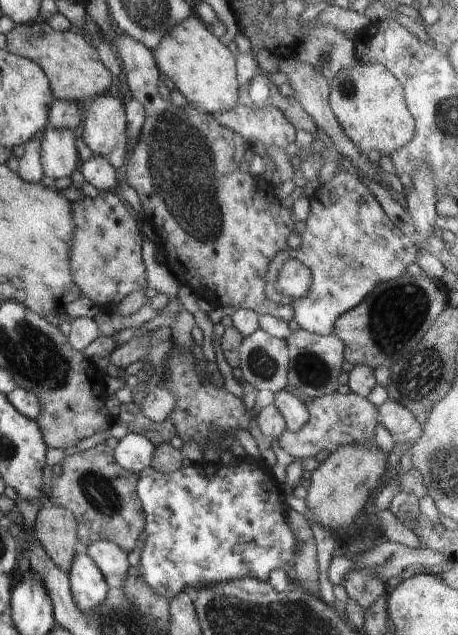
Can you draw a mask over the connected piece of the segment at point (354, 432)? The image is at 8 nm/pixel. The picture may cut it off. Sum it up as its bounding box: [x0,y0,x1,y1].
[278,392,379,462]

